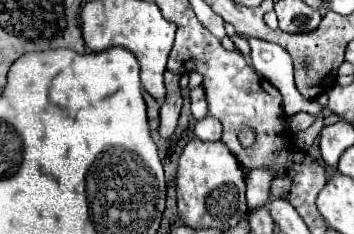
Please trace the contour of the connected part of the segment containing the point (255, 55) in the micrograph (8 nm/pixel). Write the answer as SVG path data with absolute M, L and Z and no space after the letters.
M243 35L243 37L245 37L245 39L249 41L249 45L251 45L251 63L253 63L255 71L257 71L261 77L265 77L269 83L273 83L273 85L281 91L285 113L299 113L299 111L305 111L305 113L309 113L309 115L315 117L313 125L311 125L307 131L295 135L295 147L297 147L299 151L309 151L313 139L319 135L319 131L321 131L323 125L325 125L325 123L323 123L323 109L325 109L325 107L319 105L317 99L305 99L305 97L297 91L297 87L295 87L295 83L293 83L293 61L291 61L291 55L289 55L283 47L273 45L273 43L267 43L267 41L261 41L261 39L253 39L253 37L247 37L247 35Z

